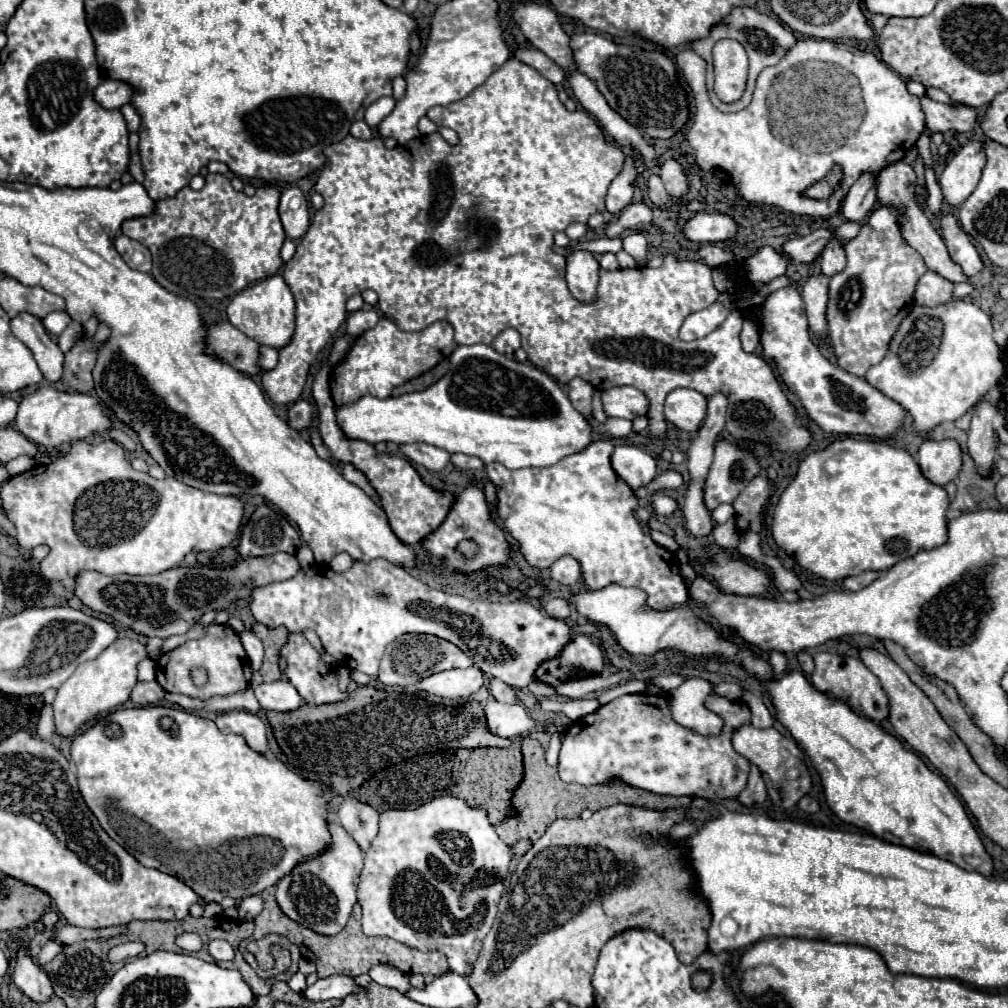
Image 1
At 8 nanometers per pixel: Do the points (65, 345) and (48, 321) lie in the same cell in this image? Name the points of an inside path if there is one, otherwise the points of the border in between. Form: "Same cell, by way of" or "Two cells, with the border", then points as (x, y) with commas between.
Two cells, with the border (56, 339), (61, 336), (61, 334), (64, 332), (64, 329), (66, 329), (68, 325), (70, 325), (72, 320)

